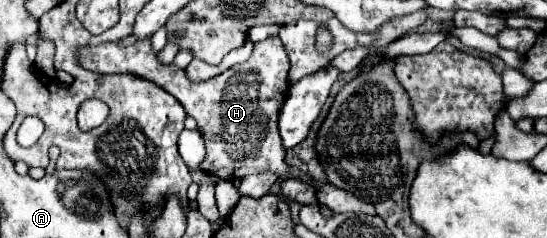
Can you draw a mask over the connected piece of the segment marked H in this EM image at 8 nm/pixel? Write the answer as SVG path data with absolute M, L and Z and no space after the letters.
M269 37L265 41L255 43L255 51L249 61L227 69L225 73L205 81L193 83L187 79L183 69L175 65L161 65L157 63L155 51L151 49L151 41L137 41L129 47L119 47L117 43L101 43L97 47L81 49L79 61L85 69L95 71L99 75L113 75L113 73L131 73L143 77L167 93L171 93L197 121L199 133L205 141L207 155L201 163L201 169L209 175L217 175L219 179L241 179L253 173L275 173L275 175L293 175L297 181L307 181L307 185L317 189L317 199L331 207L335 213L367 213L377 215L375 207L345 189L335 189L331 183L317 183L309 173L303 173L297 167L291 167L285 161L285 147L281 145L277 133L277 111L287 97L287 71L289 71L289 57L283 49L279 37Z

